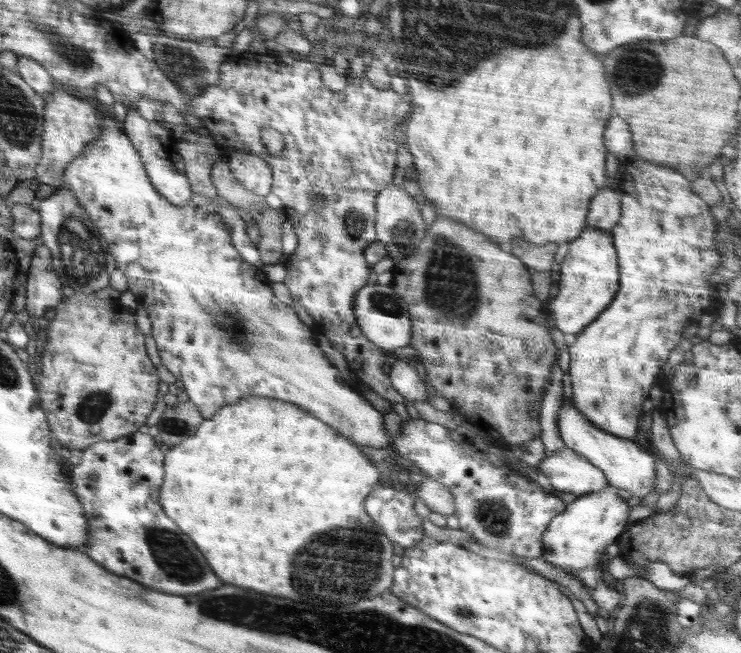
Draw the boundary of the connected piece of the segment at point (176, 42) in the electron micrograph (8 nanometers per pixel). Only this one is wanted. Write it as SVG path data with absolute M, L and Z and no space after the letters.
M165 32L153 36L151 41L157 68L172 79L186 98L196 98L208 86L216 86L220 82L221 67L228 63L230 52L233 51L232 48L226 46L207 47L202 42L179 39Z

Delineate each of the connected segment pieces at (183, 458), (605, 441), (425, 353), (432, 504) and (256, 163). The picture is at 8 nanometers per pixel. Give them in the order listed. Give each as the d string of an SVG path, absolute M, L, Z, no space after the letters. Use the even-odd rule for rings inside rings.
M262 396L242 397L236 404L223 406L214 416L204 420L198 431L188 440L170 447L164 458L164 482L160 486L160 505L172 522L186 532L198 550L208 560L210 568L226 584L254 588L274 596L286 596L296 604L308 606L346 606L359 600L367 600L388 591L393 583L393 543L383 534L364 509L364 500L380 481L380 470L362 451L362 447L339 434L332 426L303 410L301 406ZM298 548L300 548L300 593L298 593Z
M562 399L562 404L560 405L560 409L559 409L559 412L558 412L558 415L557 415L557 428L559 429L559 436L560 436L560 439L563 441L563 444L568 449L573 450L574 452L577 452L578 454L581 454L582 456L584 456L586 458L586 460L588 460L588 462L590 462L593 466L596 466L599 470L602 470L602 472L604 472L605 478L607 479L607 482L610 485L616 486L618 488L623 488L624 490L628 490L628 492L632 492L632 498L633 498L633 495L634 496L639 496L640 498L645 498L645 497L648 497L648 495L650 495L650 493L654 493L654 487L656 487L655 469L654 469L655 456L650 455L648 453L648 451L643 449L640 445L637 445L633 440L627 440L626 438L621 438L620 436L615 436L614 434L609 434L608 432L605 432L604 430L601 430L600 428L597 428L594 423L592 423L578 408L576 408L576 405L573 404L572 399L571 399L571 402L566 402L566 404L563 404L563 399Z
M438 215L432 225L426 228L420 245L412 251L412 255L408 255L400 260L395 271L391 286L408 303L408 313L410 313L410 318L412 318L412 340L410 340L410 347L418 350L419 352L417 352L418 355L416 356L422 358L422 362L418 362L418 369L422 368L422 364L426 366L426 370L420 370L423 374L424 382L434 386L445 399L450 401L452 406L460 407L466 419L495 443L517 453L523 452L525 443L533 440L535 437L541 437L539 408L541 400L544 398L546 390L548 390L548 385L550 385L552 365L557 360L559 351L552 341L552 335L549 332L548 322L546 321L546 318L549 316L549 313L546 312L546 302L542 302L534 297L534 288L531 274L528 273L528 267L518 257L510 254L510 252L502 252L500 246L496 242L492 242L488 236L484 236L482 232L478 232L478 230L474 230L472 227L468 228L466 224L458 220Z
M427 477L423 482L416 484L416 496L424 501L426 506L438 514L452 516L456 512L454 495L440 482Z
M232 151L225 161L244 188L263 197L271 192L272 167L264 159L244 151Z

